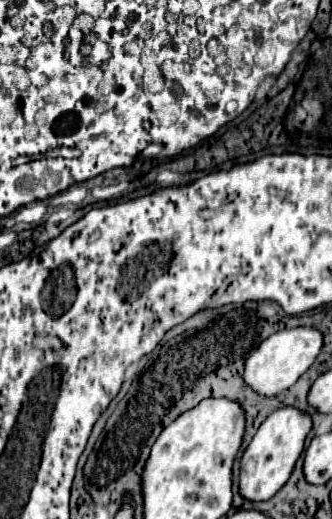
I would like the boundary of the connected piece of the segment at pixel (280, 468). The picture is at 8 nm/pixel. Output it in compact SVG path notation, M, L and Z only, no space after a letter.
M278 408L274 410L254 434L250 446L246 448L240 462L240 494L248 500L268 500L272 498L292 476L300 454L306 448L306 438L312 430L312 418L298 408Z

